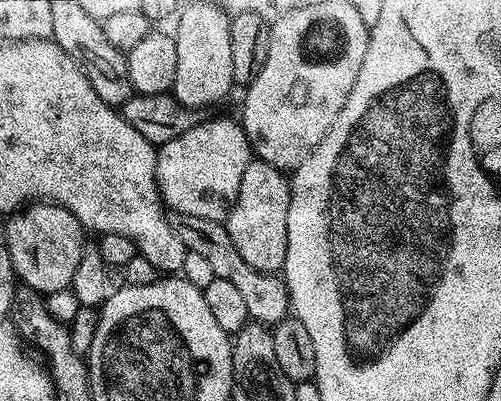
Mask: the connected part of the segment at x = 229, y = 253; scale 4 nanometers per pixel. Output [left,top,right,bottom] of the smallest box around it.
[166,211,291,327]

